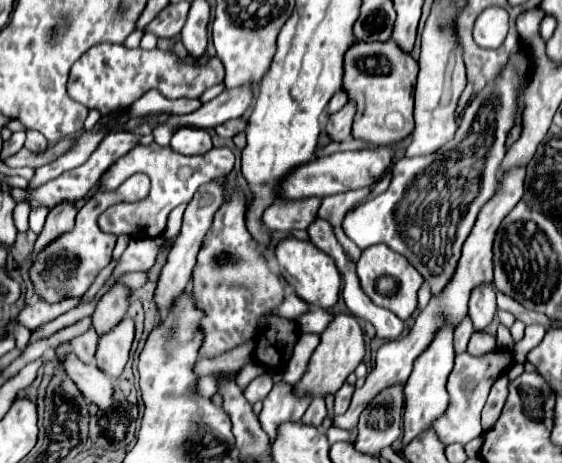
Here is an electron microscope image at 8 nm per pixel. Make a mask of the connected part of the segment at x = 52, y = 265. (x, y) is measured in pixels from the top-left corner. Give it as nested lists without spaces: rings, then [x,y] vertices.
[[[136,173],[136,175],[128,177],[112,193],[96,191],[86,201],[86,205],[78,211],[74,231],[68,233],[68,235],[62,235],[56,241],[52,241],[34,259],[32,269],[30,269],[30,277],[32,277],[32,283],[38,291],[38,295],[48,303],[56,303],[56,301],[66,299],[66,297],[82,297],[88,291],[88,287],[92,285],[92,281],[96,279],[96,275],[112,261],[112,249],[116,245],[114,235],[100,231],[100,227],[98,227],[100,213],[104,213],[110,205],[116,205],[116,203],[138,203],[138,201],[146,199],[148,193],[150,193],[150,179],[144,173]]]

